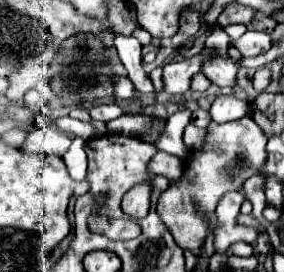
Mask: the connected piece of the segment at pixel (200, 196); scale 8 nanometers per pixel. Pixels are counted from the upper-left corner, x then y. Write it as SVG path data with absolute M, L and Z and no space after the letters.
M249 116L235 122L227 122L227 124L215 124L215 122L209 124L207 144L191 152L189 164L183 170L183 176L179 178L179 182L173 182L167 192L163 192L157 208L163 222L171 230L175 242L183 250L191 250L195 256L199 256L203 240L209 234L203 220L195 214L193 202L199 204L199 210L215 210L217 200L227 190L239 190L247 178L259 172L259 168L267 158L265 144L267 144L265 132L261 132L261 128L257 128L255 120Z

